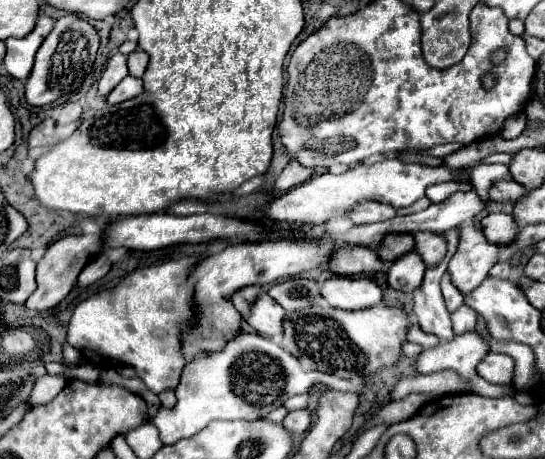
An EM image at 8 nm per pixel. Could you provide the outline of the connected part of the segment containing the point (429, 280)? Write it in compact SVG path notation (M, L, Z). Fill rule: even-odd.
M450 230L444 234L446 242L448 242L448 254L446 258L436 266L436 268L428 268L424 274L424 282L420 286L420 290L416 290L414 294L414 314L418 318L418 324L424 332L438 336L440 340L452 340L454 332L452 332L452 322L450 322L450 312L444 306L444 298L440 292L440 278L446 272L446 262L450 260L450 256L456 252L458 246L458 230Z

